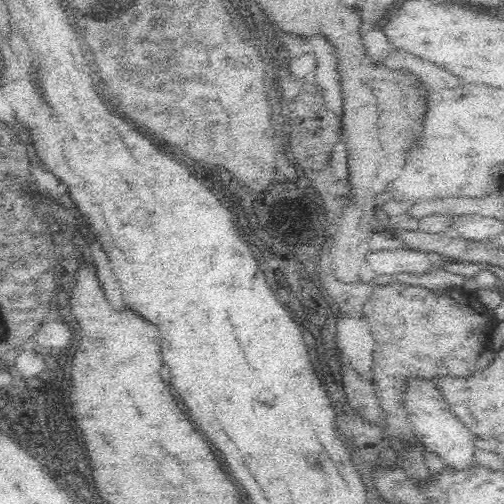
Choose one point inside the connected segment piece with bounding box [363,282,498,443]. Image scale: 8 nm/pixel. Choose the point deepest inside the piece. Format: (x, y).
(417, 331)

